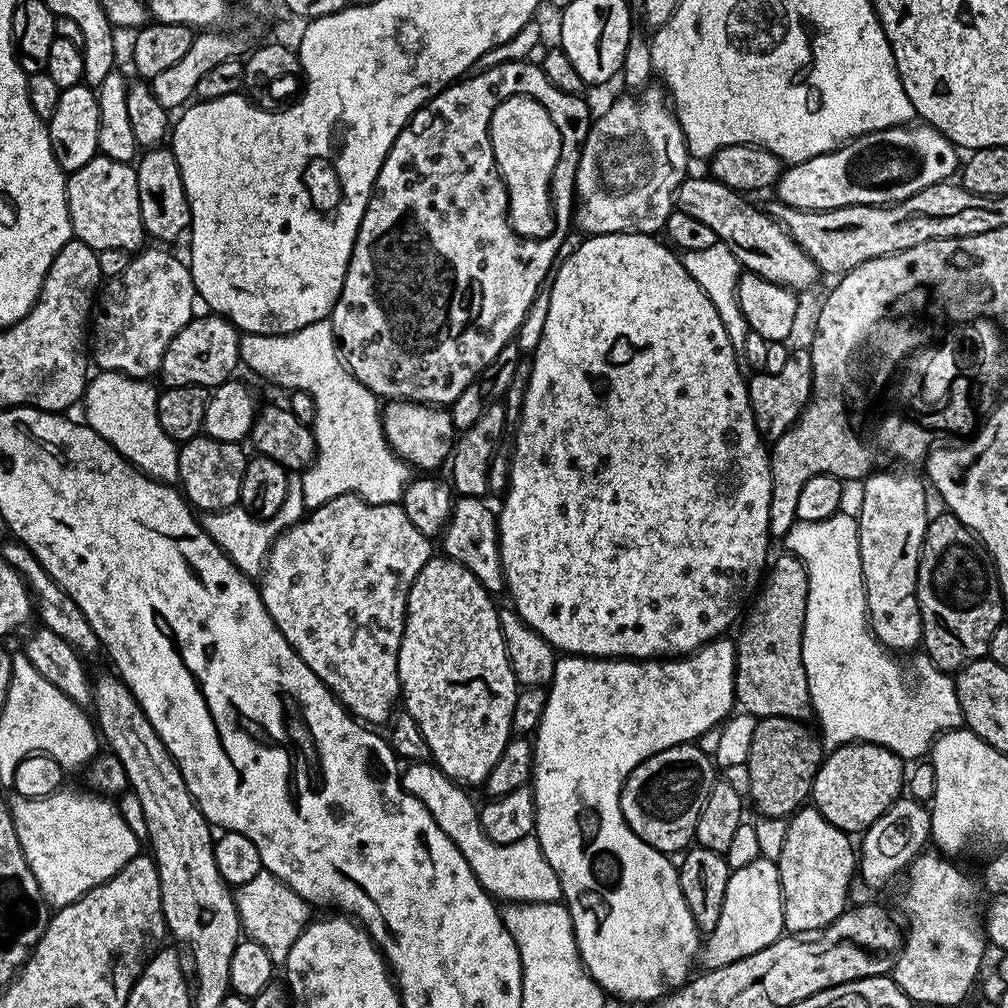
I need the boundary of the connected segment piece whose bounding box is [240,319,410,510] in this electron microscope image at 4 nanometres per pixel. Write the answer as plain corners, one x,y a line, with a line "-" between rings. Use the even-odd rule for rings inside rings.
331,319
319,320
310,326
306,326
297,332
289,332
287,336
254,336
244,334
240,337
240,358
243,367
249,368
252,372
257,372
260,376
265,376
268,380
273,380
276,384
292,384
295,391
310,394
310,398
314,398
314,406
316,407
316,420
310,425
312,433
316,435
316,457
312,459
311,464
302,472
302,498
304,499
305,509
311,510
322,506
326,502
330,502
330,498
338,498
342,494
352,492
356,496
360,496
366,502
371,504
394,504
404,495
406,486
410,479
410,468
405,461
396,455
396,451
388,445
388,440
384,437
384,421
382,419
381,401
370,390
366,390
366,386
362,386
362,382
358,382
358,378
354,378
354,374
349,370
348,365
342,359
341,349
336,343
336,336
332,333

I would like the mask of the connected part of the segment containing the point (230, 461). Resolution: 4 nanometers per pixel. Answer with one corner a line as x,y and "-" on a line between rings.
203,434
179,445
178,484
184,499
193,509
207,514
225,512
227,508
234,508
240,504
242,478
246,474
246,466
250,459
249,453
244,453
240,447
237,442
222,442

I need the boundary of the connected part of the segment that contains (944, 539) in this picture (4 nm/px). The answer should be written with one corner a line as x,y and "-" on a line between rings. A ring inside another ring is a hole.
943,514
944,516
933,515
928,521
928,529
924,535
924,545
920,551
920,565
918,566
918,582
916,583
916,597
918,598
918,606
920,607
920,617
922,618
922,634
924,639
922,641
923,651
928,651
927,659
936,668
939,668
942,672
949,674
955,674
964,665
970,663
972,660
982,659
987,657
988,643
990,638
994,638
994,630
998,630
998,626
1005,623
1006,606
1002,602
1002,590
1000,589
1000,583
996,577
995,567
990,566
990,557
987,552
984,551
984,546
981,544
980,539
976,536
976,533
971,532
965,526
958,517
951,514

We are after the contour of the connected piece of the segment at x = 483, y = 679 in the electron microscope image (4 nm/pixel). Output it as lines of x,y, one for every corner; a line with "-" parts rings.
443,554
433,555
432,559
426,562
426,566
422,566
418,578
414,578
414,586
410,586
404,633
398,650
398,678
400,679
403,707
405,704
408,707
405,708
407,715
416,719
416,727
420,729
420,733
424,735
424,741
428,744
428,755
431,763
461,786
469,786
468,784
483,785
490,774
490,770
494,770
494,766
502,758
502,750
506,750
509,739
513,735
512,715
514,714
518,685
514,674
510,670
510,662
502,638
498,604
495,604
492,600
495,600
493,593
487,592
482,586
482,582
478,582
478,578
474,578
474,574
470,574
470,570
466,570
466,566
462,566
462,562
454,562
449,556

